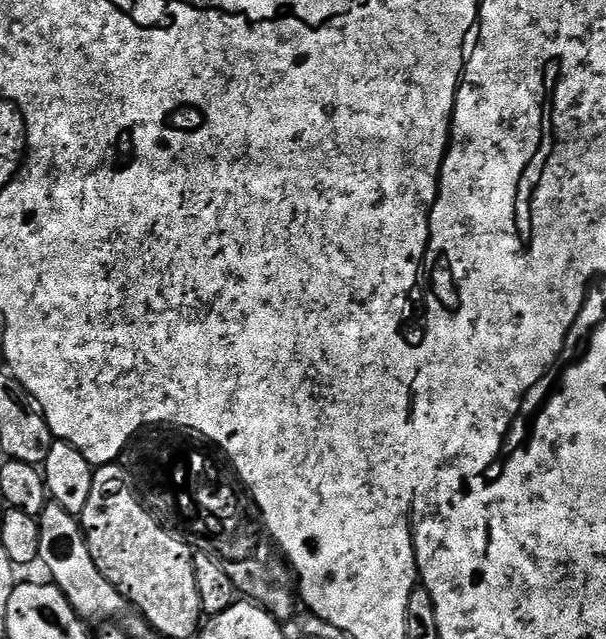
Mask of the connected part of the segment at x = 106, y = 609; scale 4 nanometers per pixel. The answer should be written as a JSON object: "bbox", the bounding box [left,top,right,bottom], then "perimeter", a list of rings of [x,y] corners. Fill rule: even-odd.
{"bbox":[37,503,129,622],"perimeter":[[[48,503],[45,511],[37,519],[41,531],[41,547],[39,548],[39,561],[47,568],[50,580],[69,599],[75,612],[83,618],[84,622],[107,621],[110,617],[119,617],[123,608],[128,608],[129,603],[97,571],[97,563],[93,563],[93,555],[89,555],[87,540],[83,534],[80,518],[74,513],[65,511],[65,507]]]}

